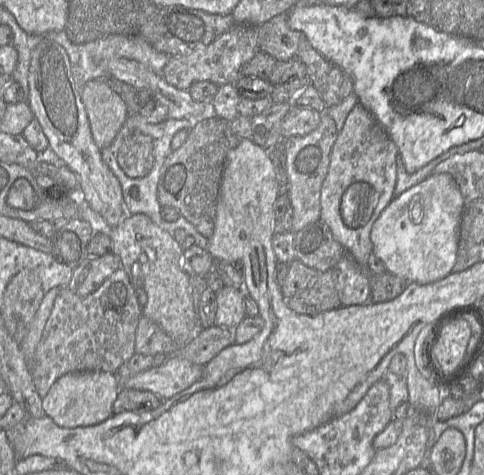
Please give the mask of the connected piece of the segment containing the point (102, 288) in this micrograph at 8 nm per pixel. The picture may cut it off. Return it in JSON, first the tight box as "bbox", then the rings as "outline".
{"bbox":[30,266,142,398],"outline":[[[122,266],[87,296],[78,296],[68,287],[61,288],[30,364],[30,373],[39,396],[44,398],[54,382],[70,372],[116,373],[119,367],[136,353],[135,335],[141,316],[142,307],[129,276]]]}

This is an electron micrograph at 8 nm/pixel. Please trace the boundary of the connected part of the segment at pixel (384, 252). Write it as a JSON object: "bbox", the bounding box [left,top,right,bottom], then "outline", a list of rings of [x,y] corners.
{"bbox":[371,174,464,284],"outline":[[[432,174],[393,198],[382,211],[371,229],[372,252],[383,261],[388,272],[409,283],[429,284],[441,280],[452,272],[456,262],[463,209],[464,199],[452,175]]]}

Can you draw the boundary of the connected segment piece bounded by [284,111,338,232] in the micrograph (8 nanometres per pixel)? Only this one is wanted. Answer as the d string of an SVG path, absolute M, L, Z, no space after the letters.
M324 111L321 113L320 123L314 131L304 136L292 136L284 140L290 183L289 196L293 208L293 232L298 232L309 224L320 220L321 187L328 174L331 152L337 137L336 124L329 114Z

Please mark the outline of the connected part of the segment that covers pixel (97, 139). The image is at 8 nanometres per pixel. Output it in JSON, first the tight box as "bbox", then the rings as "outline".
{"bbox":[81,80,127,149],"outline":[[[104,80],[88,81],[81,90],[95,144],[103,149],[109,146],[127,117],[127,104]]]}

